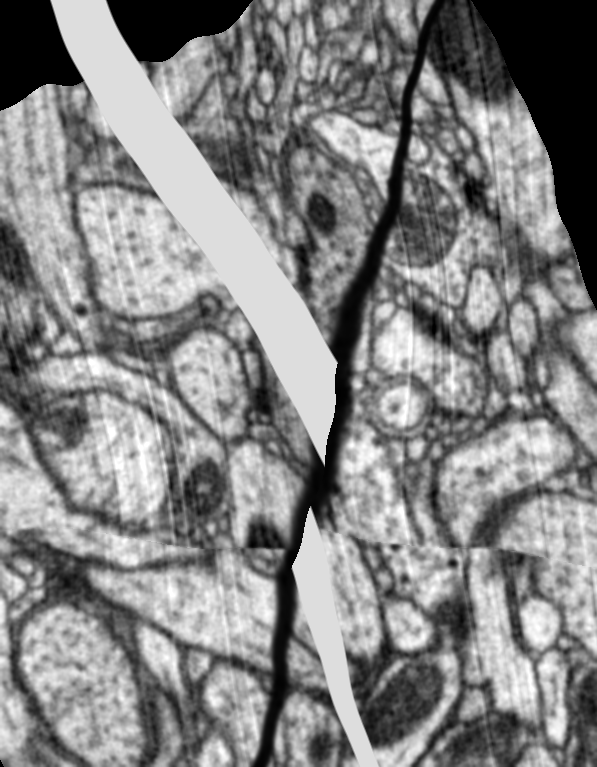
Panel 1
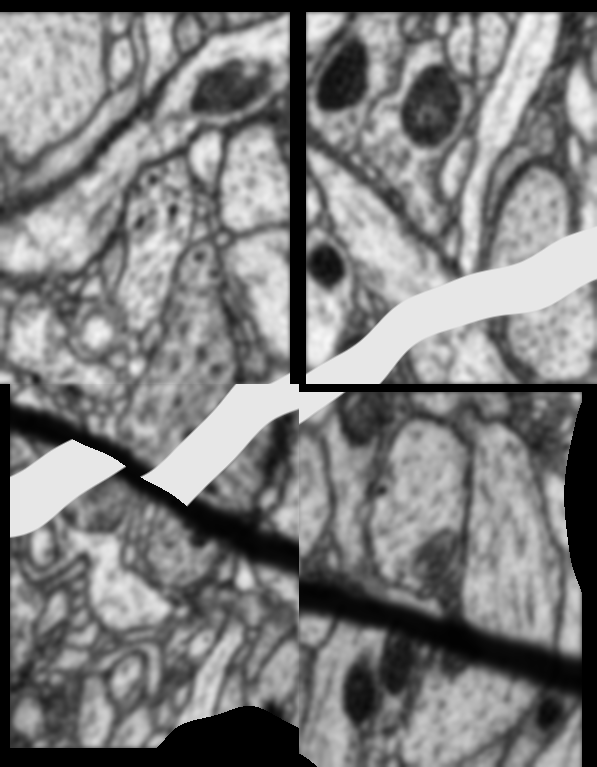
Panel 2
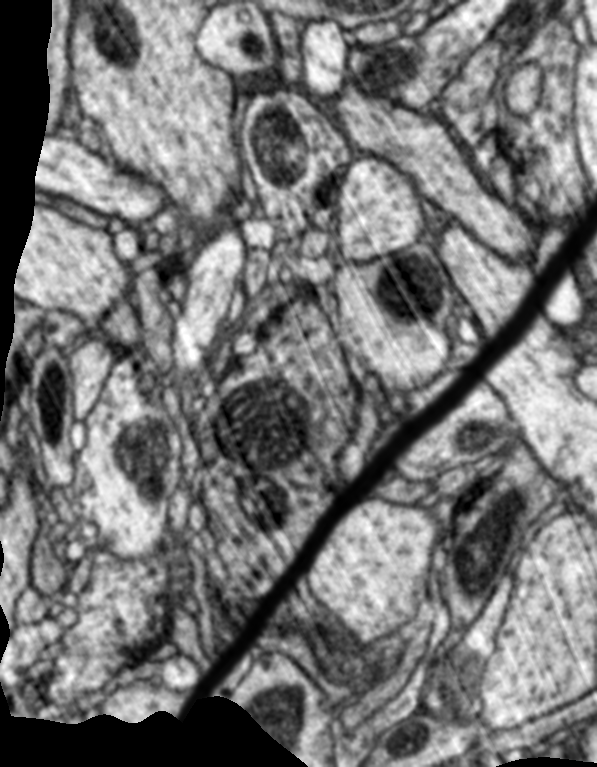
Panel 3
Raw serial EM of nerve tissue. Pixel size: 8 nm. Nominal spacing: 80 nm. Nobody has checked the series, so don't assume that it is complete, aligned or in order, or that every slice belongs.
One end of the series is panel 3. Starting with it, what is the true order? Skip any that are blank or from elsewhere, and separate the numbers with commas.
3, 1, 2

